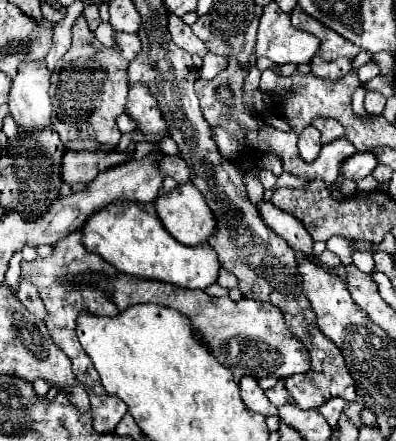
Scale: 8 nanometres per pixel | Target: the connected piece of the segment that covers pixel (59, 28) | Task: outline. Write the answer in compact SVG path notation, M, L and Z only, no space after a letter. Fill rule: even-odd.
M61 19L55 29L53 29L53 45L45 57L45 63L49 69L55 67L55 63L61 59L61 55L67 51L67 47L71 45L71 27L73 27L75 19Z

